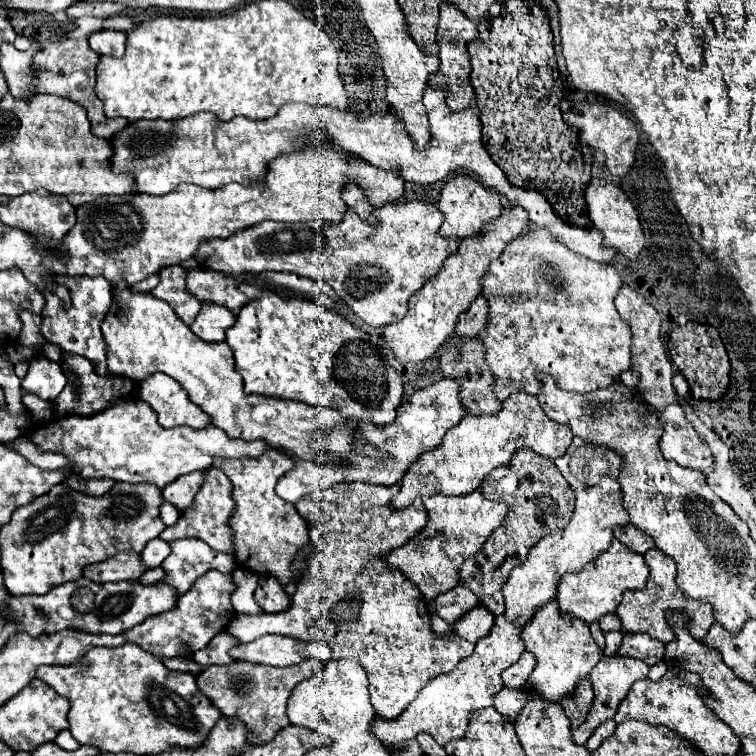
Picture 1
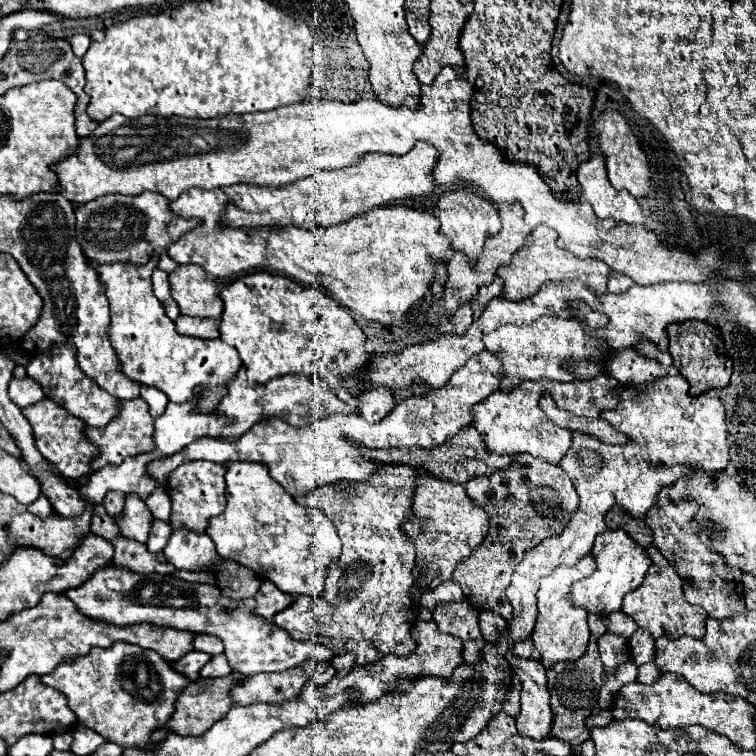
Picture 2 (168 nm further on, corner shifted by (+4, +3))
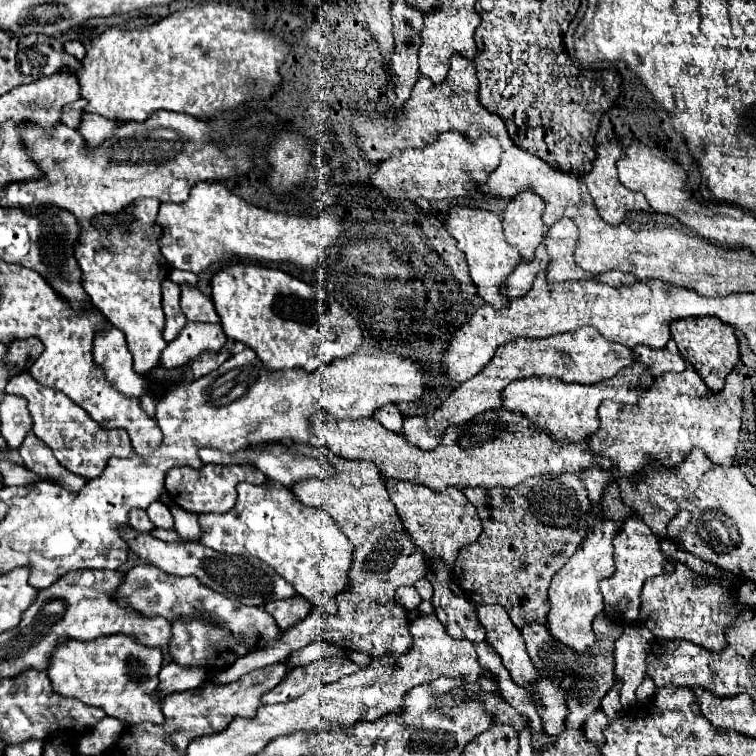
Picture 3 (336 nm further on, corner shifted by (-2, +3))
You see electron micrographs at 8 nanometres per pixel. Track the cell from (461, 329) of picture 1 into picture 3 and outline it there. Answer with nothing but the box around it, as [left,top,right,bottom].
[500,245,548,299]

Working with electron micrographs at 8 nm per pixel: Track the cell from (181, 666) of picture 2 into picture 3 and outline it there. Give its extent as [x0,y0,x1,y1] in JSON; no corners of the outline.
[158,661,208,695]

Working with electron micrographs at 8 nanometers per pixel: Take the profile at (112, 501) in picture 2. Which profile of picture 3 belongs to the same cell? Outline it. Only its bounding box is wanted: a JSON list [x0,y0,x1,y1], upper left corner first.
[128,509,154,533]

